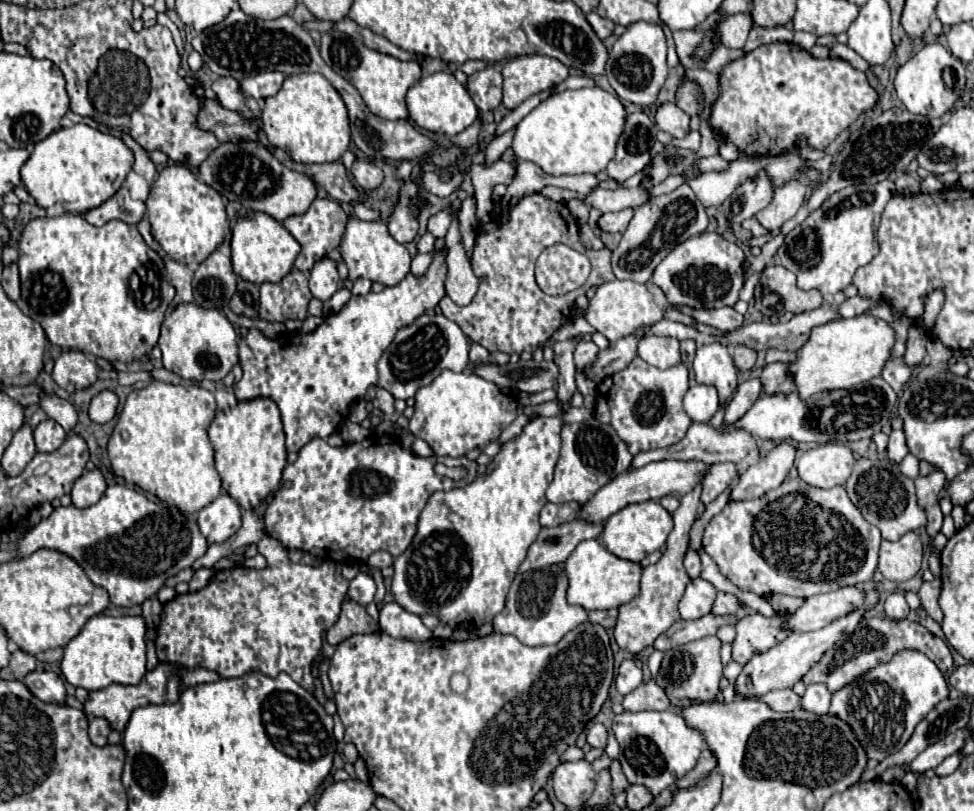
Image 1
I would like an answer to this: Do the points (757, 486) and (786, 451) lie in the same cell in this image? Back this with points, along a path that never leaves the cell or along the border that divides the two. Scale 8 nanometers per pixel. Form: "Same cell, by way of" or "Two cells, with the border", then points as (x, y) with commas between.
Same cell, by way of (769, 466)

